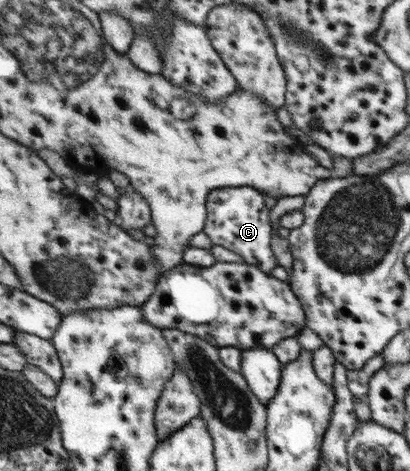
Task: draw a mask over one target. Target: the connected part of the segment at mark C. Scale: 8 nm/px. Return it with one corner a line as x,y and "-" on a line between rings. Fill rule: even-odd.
250,186
225,187
212,190
207,198
207,220
203,231
216,246
224,246
236,252
246,264
257,266
266,273
274,274
281,263
272,247
274,238
273,216
270,206
266,206
266,194

